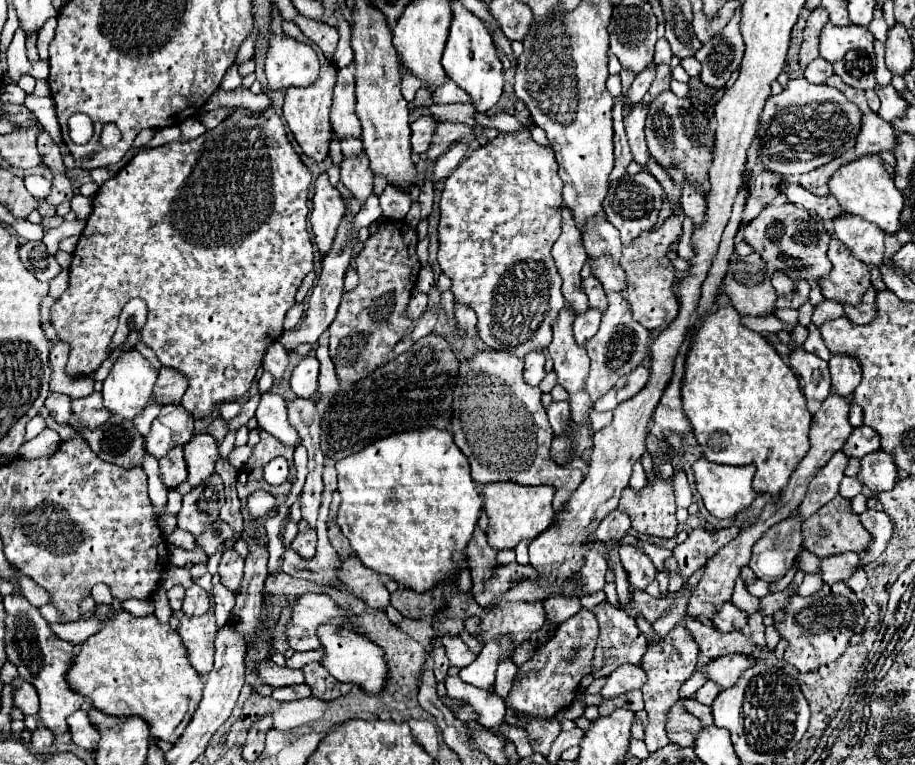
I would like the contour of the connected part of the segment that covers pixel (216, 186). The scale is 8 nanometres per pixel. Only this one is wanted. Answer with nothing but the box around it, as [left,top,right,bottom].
[52,108,314,420]

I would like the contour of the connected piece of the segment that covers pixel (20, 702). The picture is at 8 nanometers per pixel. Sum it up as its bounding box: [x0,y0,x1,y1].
[10,678,38,716]

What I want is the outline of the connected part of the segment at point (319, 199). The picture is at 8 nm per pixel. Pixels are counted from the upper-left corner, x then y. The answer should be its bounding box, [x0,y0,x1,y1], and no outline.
[310,172,346,256]

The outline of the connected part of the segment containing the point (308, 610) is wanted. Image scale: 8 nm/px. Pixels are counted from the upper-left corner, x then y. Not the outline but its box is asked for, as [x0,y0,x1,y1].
[286,594,352,652]

